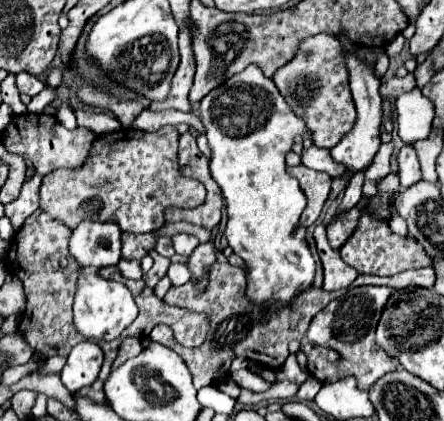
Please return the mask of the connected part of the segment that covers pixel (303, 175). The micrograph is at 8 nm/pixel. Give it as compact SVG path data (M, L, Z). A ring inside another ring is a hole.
M299 164L295 168L289 168L287 172L299 180L299 186L301 186L303 194L307 196L307 208L303 210L301 220L299 220L301 226L307 228L321 214L321 208L323 208L323 204L329 196L329 190L331 190L331 178L325 172L305 168L303 164Z

